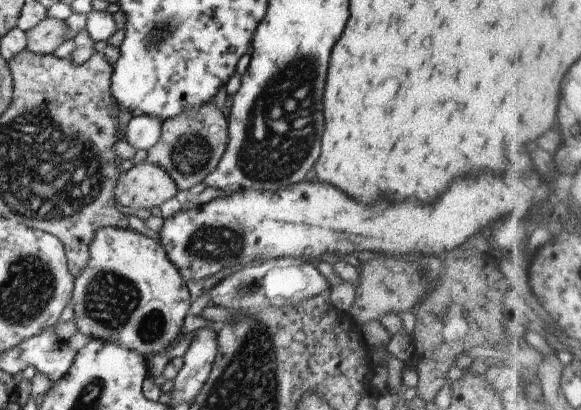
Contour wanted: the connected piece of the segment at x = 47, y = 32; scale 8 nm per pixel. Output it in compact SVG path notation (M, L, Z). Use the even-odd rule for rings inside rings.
M45 17L24 32L24 49L36 55L51 55L66 40L65 31L63 21Z

